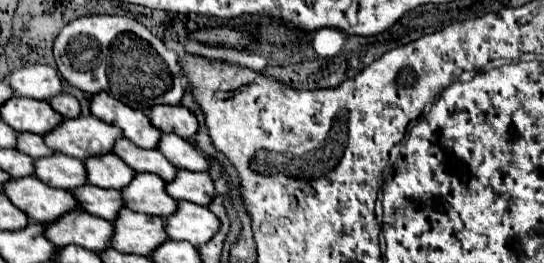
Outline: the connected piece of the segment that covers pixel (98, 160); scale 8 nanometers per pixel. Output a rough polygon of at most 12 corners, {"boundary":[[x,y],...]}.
{"boundary":[[114,153],[84,161],[88,183],[126,187],[136,175]]}

